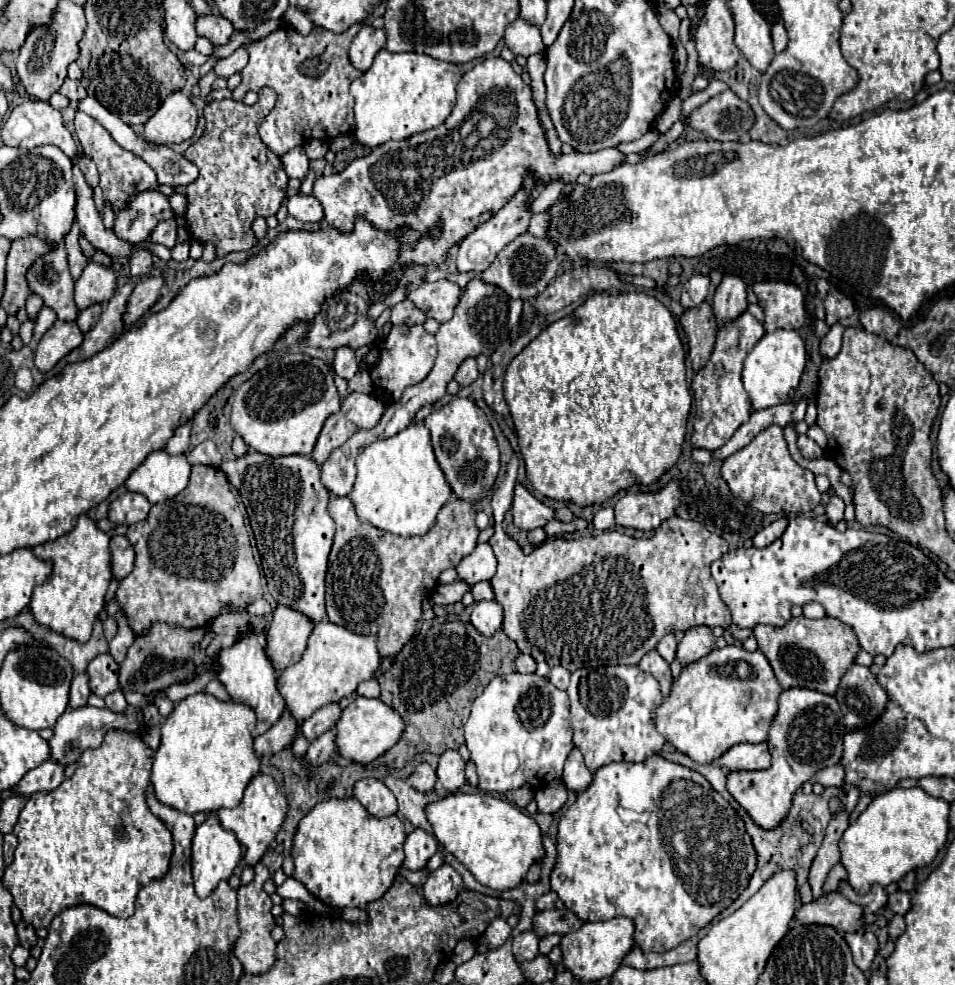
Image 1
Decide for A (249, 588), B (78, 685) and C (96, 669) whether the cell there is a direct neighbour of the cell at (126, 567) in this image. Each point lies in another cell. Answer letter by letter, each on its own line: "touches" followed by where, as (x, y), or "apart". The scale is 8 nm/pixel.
A: touches (135, 555)
B: apart
C: apart

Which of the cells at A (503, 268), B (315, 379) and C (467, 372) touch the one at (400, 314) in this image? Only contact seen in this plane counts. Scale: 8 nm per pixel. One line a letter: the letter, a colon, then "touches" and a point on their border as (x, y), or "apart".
A: apart
B: apart
C: apart

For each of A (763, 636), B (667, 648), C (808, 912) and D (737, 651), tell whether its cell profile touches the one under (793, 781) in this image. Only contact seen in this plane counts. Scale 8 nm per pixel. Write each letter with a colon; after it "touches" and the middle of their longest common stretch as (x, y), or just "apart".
A: touches (810, 689)
B: apart
C: apart
D: touches (775, 716)

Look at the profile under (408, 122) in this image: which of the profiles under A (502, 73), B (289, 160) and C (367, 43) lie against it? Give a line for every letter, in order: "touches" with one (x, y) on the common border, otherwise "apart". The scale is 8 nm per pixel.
A: touches (426, 129)
B: apart
C: touches (373, 59)

